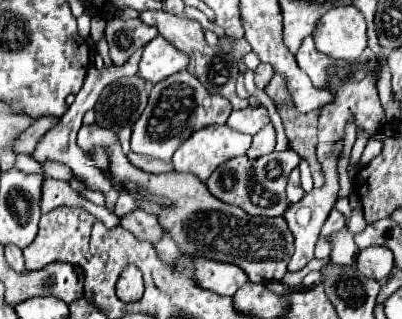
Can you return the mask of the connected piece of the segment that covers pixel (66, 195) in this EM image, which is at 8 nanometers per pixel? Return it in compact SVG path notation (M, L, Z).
M45 178L43 184L43 200L41 200L41 212L51 212L59 206L71 206L71 208L83 208L85 212L93 214L97 220L101 220L107 228L113 228L119 224L119 218L115 214L107 216L105 206L97 206L83 198L79 192L75 192L67 182L59 182L53 178Z

